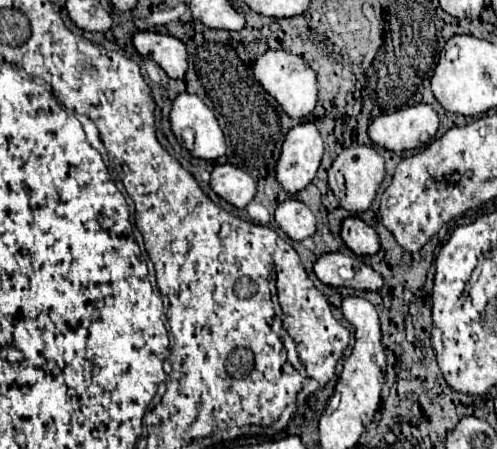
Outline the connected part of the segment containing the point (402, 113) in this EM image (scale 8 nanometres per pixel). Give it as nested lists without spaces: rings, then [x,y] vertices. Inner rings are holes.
[[[415,104],[373,120],[369,126],[369,136],[373,144],[401,152],[427,144],[437,130],[437,112],[429,104]]]

